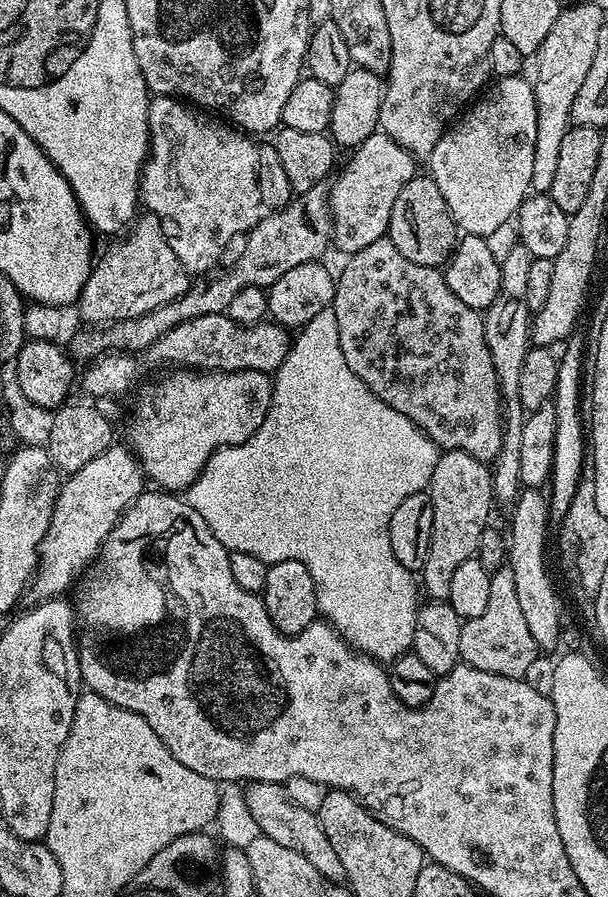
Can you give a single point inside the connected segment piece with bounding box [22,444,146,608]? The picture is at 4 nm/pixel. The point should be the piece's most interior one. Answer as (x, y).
(90, 501)

